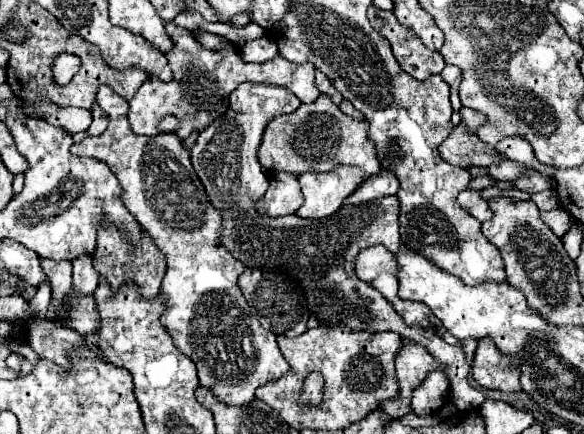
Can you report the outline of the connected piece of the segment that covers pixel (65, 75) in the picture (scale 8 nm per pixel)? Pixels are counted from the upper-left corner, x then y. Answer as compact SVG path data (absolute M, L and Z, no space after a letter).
M62 53L60 57L56 57L54 61L54 79L60 83L60 85L66 85L80 69L80 61L78 57L72 57L68 53Z

